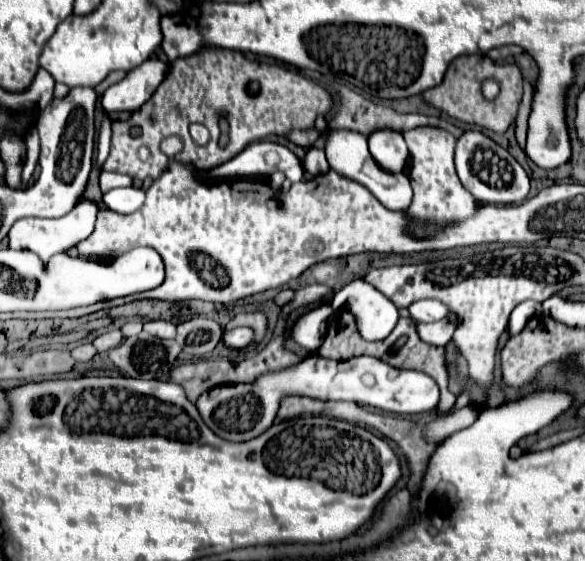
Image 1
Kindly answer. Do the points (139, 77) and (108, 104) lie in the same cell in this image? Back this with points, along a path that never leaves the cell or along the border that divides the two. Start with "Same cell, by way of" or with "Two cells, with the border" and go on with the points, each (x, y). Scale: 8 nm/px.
Same cell, by way of (126, 93)

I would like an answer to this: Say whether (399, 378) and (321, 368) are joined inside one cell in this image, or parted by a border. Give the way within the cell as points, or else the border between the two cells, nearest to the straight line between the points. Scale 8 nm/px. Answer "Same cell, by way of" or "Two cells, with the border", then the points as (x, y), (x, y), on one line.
Same cell, by way of (387, 392), (330, 385)

